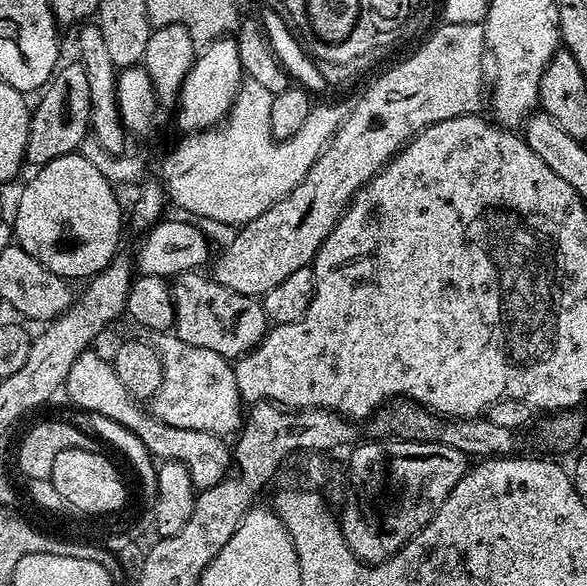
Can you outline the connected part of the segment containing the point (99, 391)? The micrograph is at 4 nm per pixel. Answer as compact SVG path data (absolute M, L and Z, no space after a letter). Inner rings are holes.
M95 351L78 355L78 359L74 359L74 367L70 367L66 382L67 393L69 399L76 404L77 410L106 415L106 419L114 419L114 423L130 430L147 447L153 458L182 463L186 471L190 471L192 485L197 491L214 487L223 477L228 476L232 465L232 449L227 440L205 430L182 430L180 427L172 427L158 419L151 411L129 397L126 387L122 387L107 356L99 357Z

